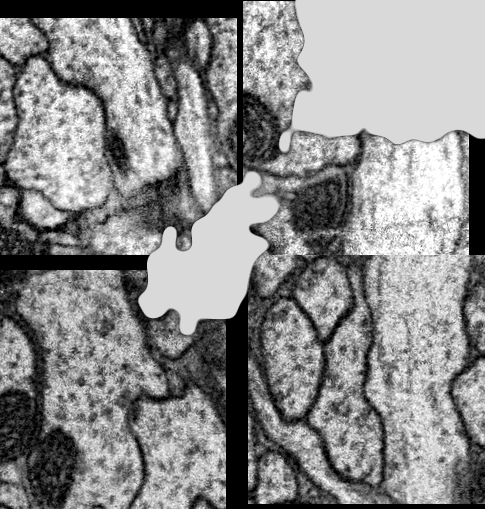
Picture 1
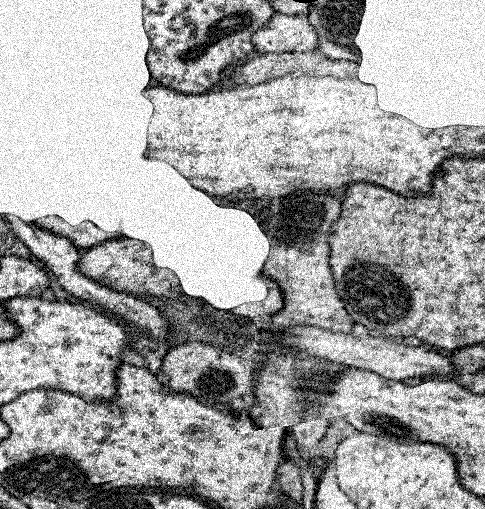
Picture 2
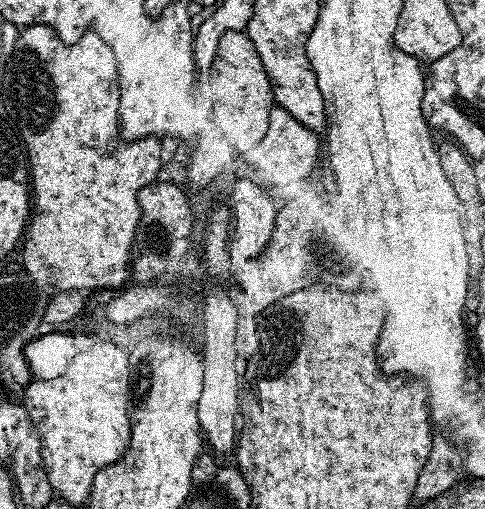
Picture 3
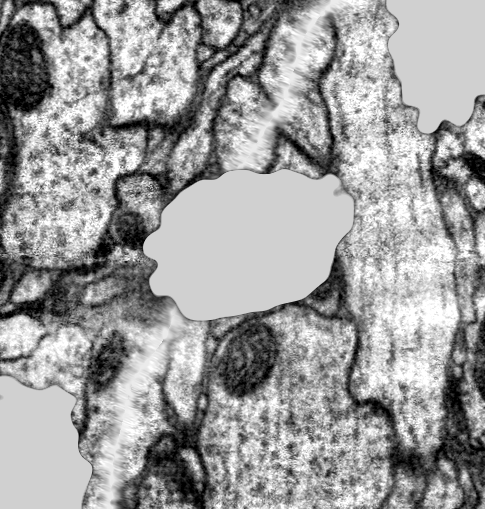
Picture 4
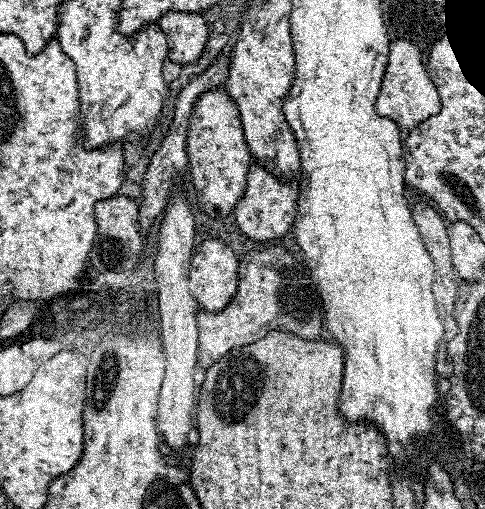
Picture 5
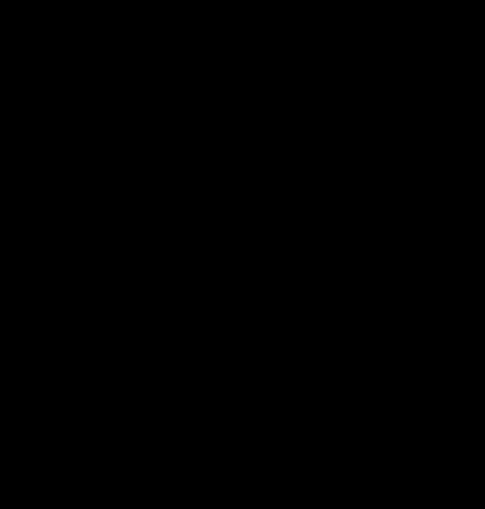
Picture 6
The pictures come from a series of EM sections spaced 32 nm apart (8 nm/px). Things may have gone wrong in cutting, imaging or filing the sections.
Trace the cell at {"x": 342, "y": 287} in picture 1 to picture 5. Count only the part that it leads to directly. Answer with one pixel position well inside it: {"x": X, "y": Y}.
{"x": 267, "y": 210}

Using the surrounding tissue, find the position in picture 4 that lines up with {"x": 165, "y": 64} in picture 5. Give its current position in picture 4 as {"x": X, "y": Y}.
{"x": 197, "y": 45}

